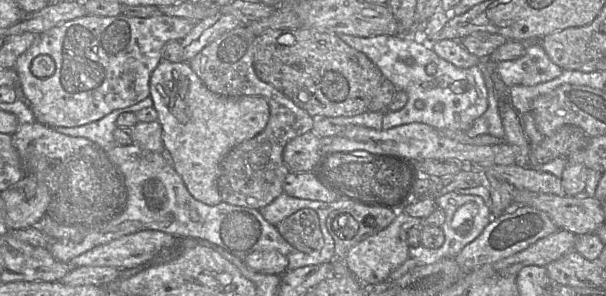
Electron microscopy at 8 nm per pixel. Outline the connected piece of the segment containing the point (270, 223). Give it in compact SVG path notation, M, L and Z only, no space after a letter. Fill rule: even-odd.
M151 95L146 99L119 108L102 119L77 127L55 128L58 132L72 137L83 137L98 144L107 151L111 162L124 176L127 190L126 207L123 212L107 224L95 227L63 225L45 215L35 226L46 233L52 240L48 247L52 256L61 262L68 263L71 259L121 237L144 230L156 230L168 233L176 238L195 238L213 243L234 256L245 259L254 251L278 251L288 258L288 270L330 262L334 258L334 240L326 227L328 215L335 210L354 205L353 202L341 197L334 202L312 201L291 197L282 193L273 202L258 209L235 206L221 202L216 206L206 205L189 193L183 179L175 171L166 153L156 153L142 150L136 144L120 146L115 143L114 130L117 128L117 118L125 112L138 112L153 106ZM313 209L318 216L324 246L319 251L301 252L301 246L296 242L296 249L291 246L276 229L276 225L298 210Z

